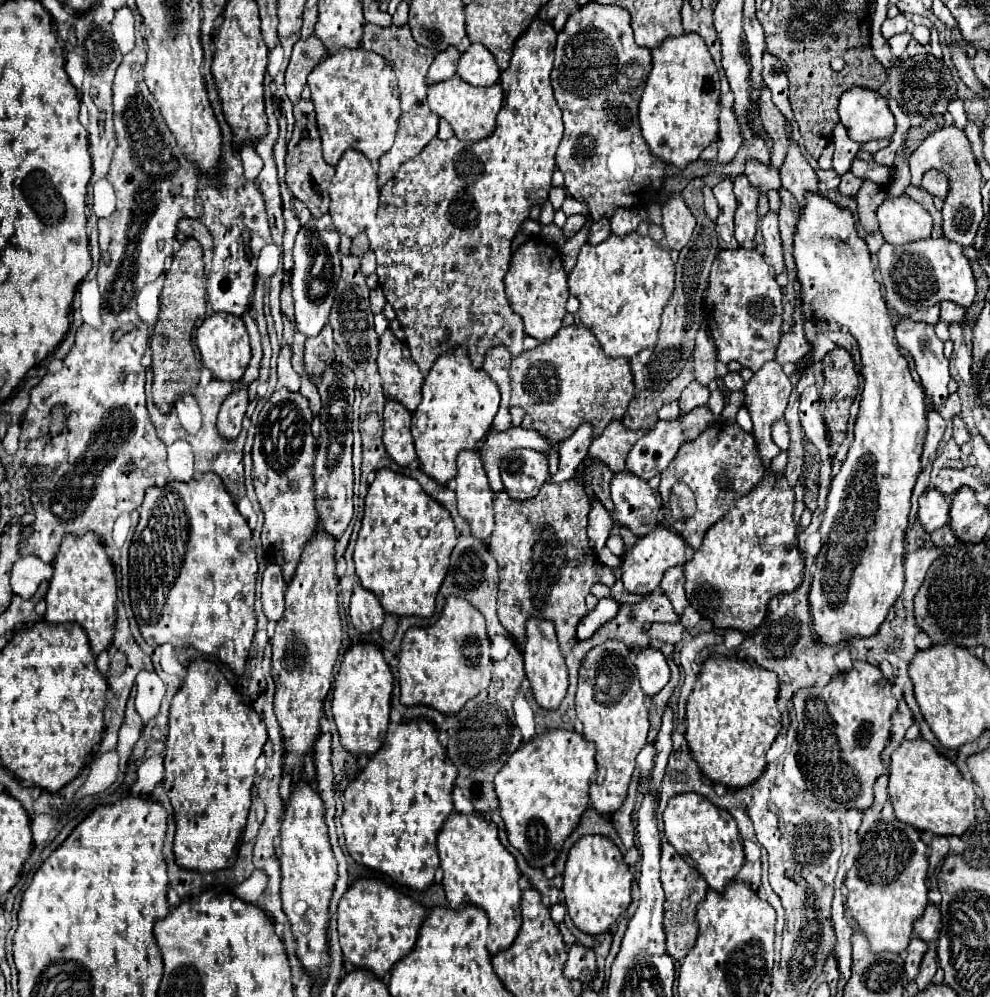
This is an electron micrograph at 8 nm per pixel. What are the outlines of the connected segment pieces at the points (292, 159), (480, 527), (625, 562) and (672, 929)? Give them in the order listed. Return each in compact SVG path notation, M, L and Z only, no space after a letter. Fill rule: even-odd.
M299 99L293 107L293 113L295 113L295 129L289 139L289 149L287 149L287 159L285 159L287 163L285 181L287 181L289 191L309 207L311 215L321 217L329 209L329 183L335 173L335 167L323 159L321 137L319 137L319 129L315 123L313 103L309 99Z
M477 449L463 451L457 457L457 509L459 515L471 525L471 533L487 541L493 531L493 491Z
M657 523L647 535L637 537L635 545L621 557L621 581L629 593L651 593L659 587L663 573L673 567L685 563L685 541L669 527Z
M663 841L663 855L661 855L661 883L665 891L665 929L667 929L667 951L675 961L683 961L683 957L689 953L691 945L695 943L695 913L699 901L703 901L703 895L707 893L707 883L699 875L697 869L687 865L683 857Z

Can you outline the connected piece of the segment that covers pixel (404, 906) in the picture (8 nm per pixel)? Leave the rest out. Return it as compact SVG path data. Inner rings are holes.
M377 879L355 881L337 907L337 931L343 955L355 967L363 967L377 977L383 977L415 945L425 913L425 907L415 903L409 895L399 893Z

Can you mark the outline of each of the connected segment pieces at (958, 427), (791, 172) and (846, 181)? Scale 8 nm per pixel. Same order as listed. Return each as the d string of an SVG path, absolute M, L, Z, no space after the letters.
M957 415L957 417L953 417L953 439L955 439L955 443L961 447L961 445L965 445L969 439L971 439L971 435L967 433L967 429L965 429L965 423L961 421L961 417Z
M785 121L785 133L787 133L787 155L783 165L779 167L781 183L787 191L791 191L795 197L799 197L799 205L803 205L803 193L805 191L819 191L819 179L811 165L807 163L805 155L801 153L797 141L791 135L791 123Z
M847 171L847 173L841 177L839 191L841 191L843 195L855 197L855 195L857 195L857 191L859 191L859 187L861 187L861 183L863 183L863 179L859 179L859 177L855 177L851 171Z

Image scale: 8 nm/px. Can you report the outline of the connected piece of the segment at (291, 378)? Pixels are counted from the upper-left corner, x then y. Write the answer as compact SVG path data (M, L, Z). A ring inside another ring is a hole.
M283 343L277 365L279 365L279 369L277 369L279 385L285 385L291 391L299 391L299 375L291 367L291 345Z

